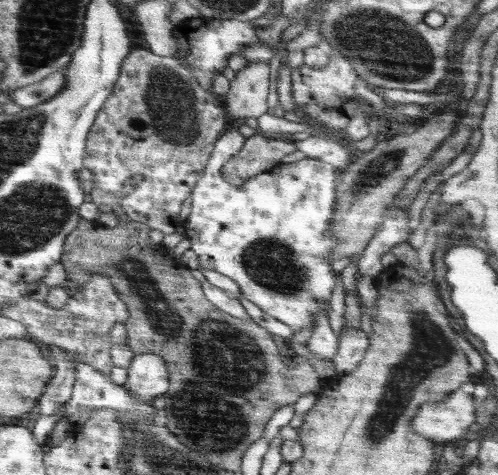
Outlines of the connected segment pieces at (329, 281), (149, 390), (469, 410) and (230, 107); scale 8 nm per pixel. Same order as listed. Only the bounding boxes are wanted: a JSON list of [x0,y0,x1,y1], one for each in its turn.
[[182,131,339,329],[124,354,169,402],[412,390,476,443],[224,62,270,121]]

